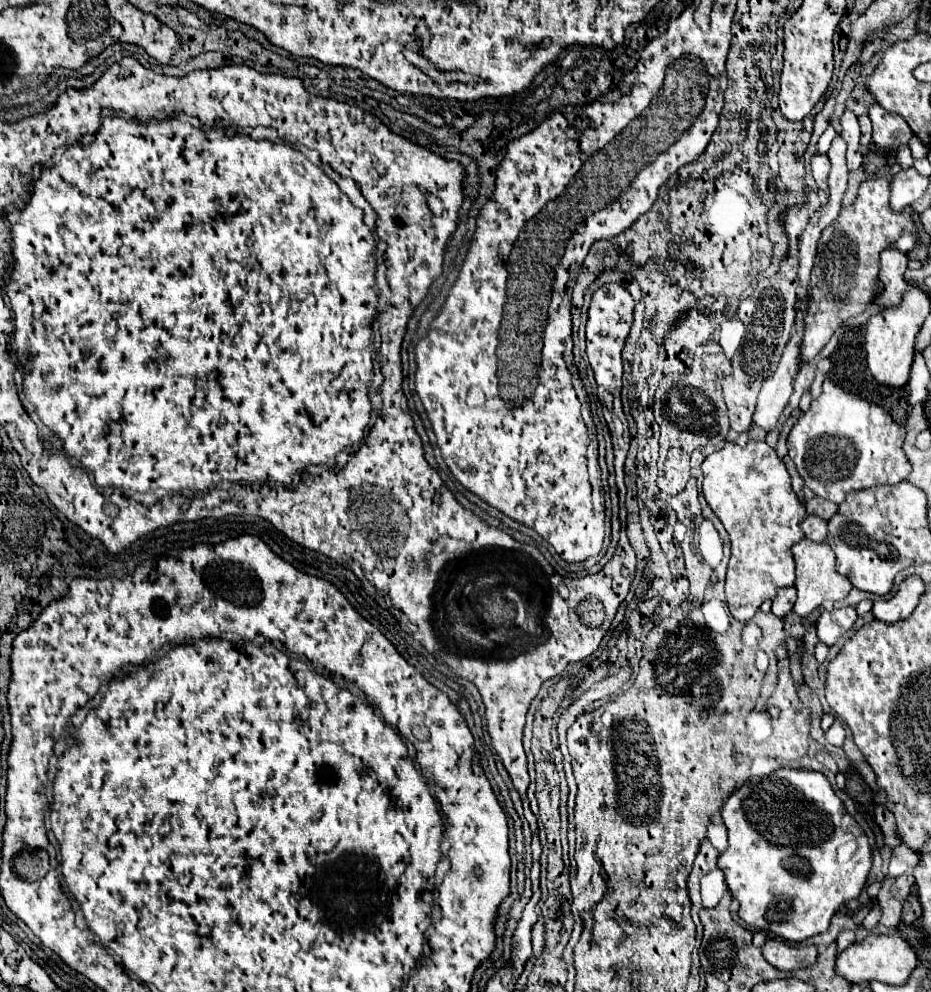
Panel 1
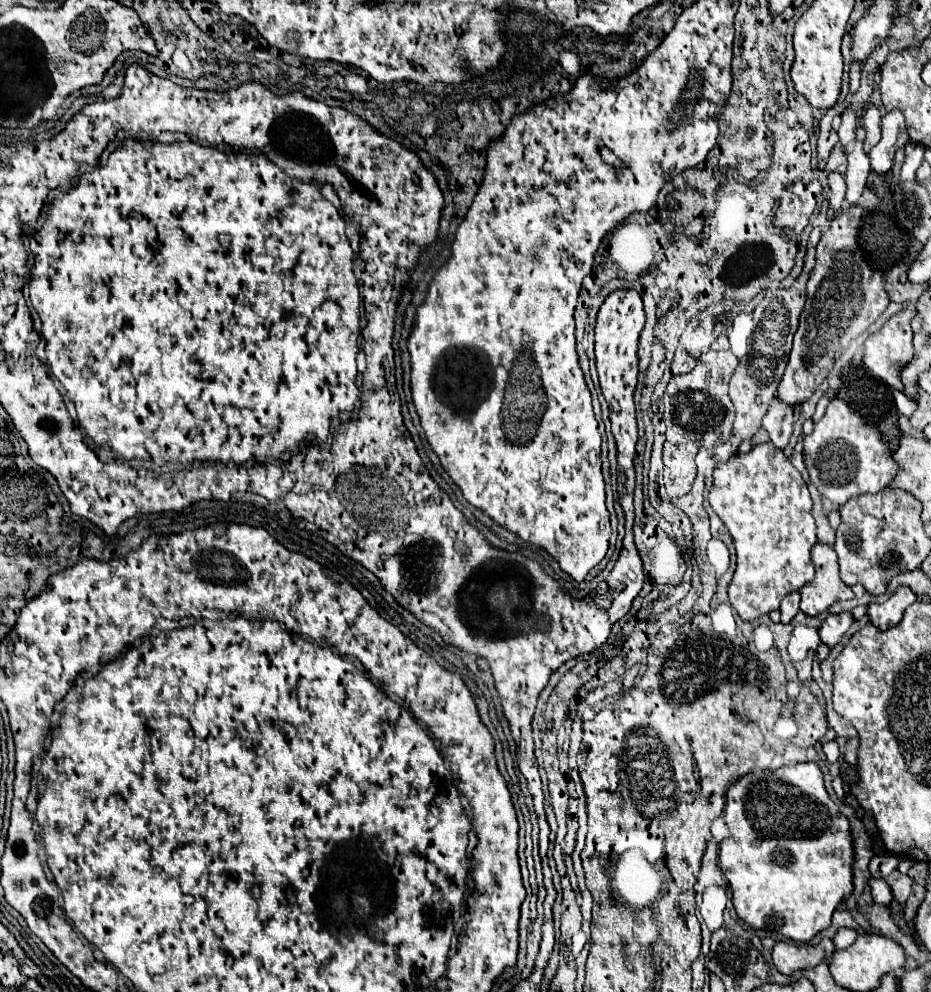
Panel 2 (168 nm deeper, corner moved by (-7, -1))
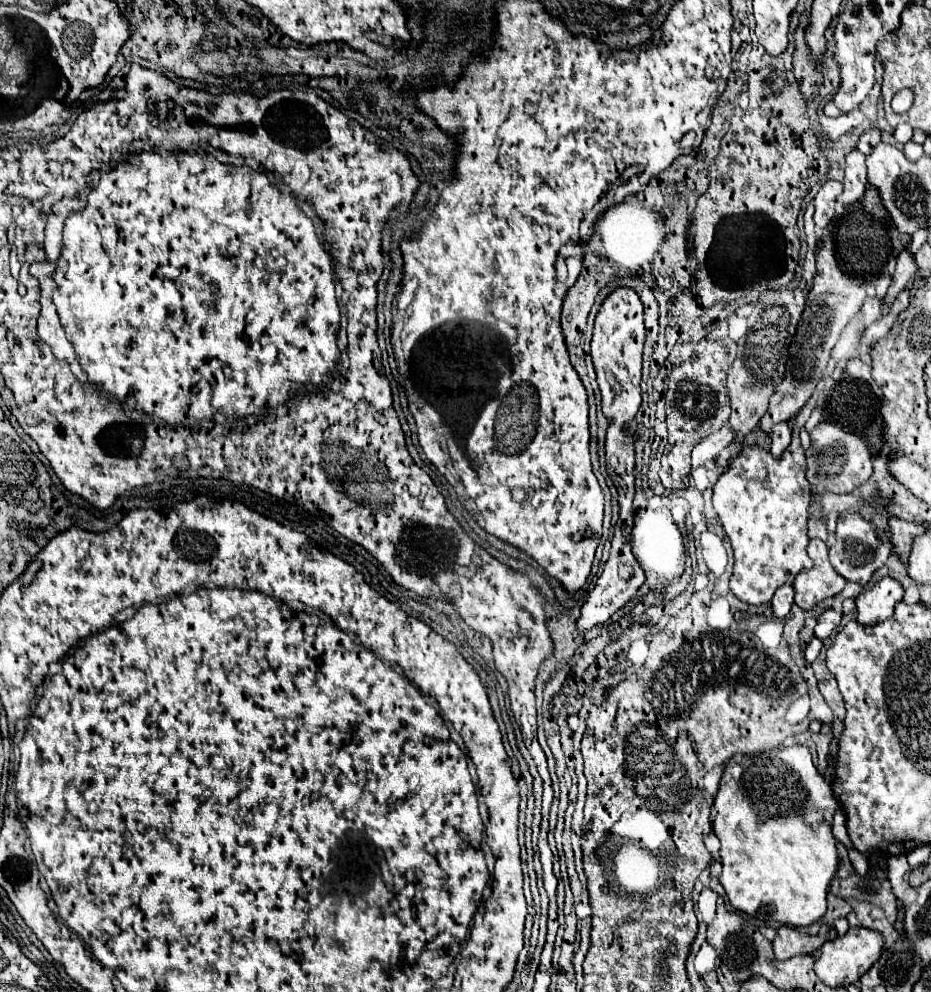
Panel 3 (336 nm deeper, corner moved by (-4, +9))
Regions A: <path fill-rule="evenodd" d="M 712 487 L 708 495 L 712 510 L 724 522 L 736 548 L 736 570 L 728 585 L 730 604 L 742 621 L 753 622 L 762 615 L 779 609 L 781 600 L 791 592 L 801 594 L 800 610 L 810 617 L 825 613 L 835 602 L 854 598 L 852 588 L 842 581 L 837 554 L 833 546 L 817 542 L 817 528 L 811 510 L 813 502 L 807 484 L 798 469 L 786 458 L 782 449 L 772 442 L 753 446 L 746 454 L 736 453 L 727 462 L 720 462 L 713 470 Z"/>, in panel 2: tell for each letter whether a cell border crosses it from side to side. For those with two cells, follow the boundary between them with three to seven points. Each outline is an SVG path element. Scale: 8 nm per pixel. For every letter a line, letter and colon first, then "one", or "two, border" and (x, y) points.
A: two, border (817, 543), (810, 549), (810, 558), (815, 574), (812, 579), (798, 590)

